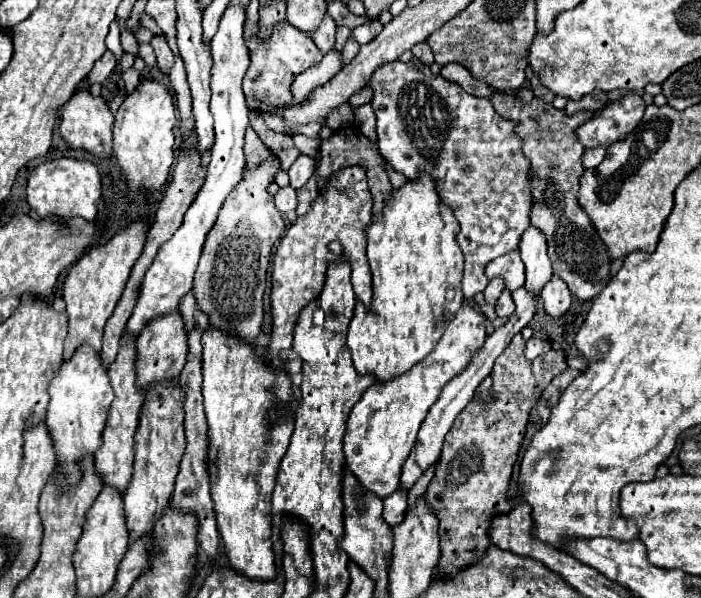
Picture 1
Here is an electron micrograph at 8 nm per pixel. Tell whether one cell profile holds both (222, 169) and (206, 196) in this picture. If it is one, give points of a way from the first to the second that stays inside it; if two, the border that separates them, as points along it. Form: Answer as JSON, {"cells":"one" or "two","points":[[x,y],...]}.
{"cells":"one","points":[[212,184]]}

